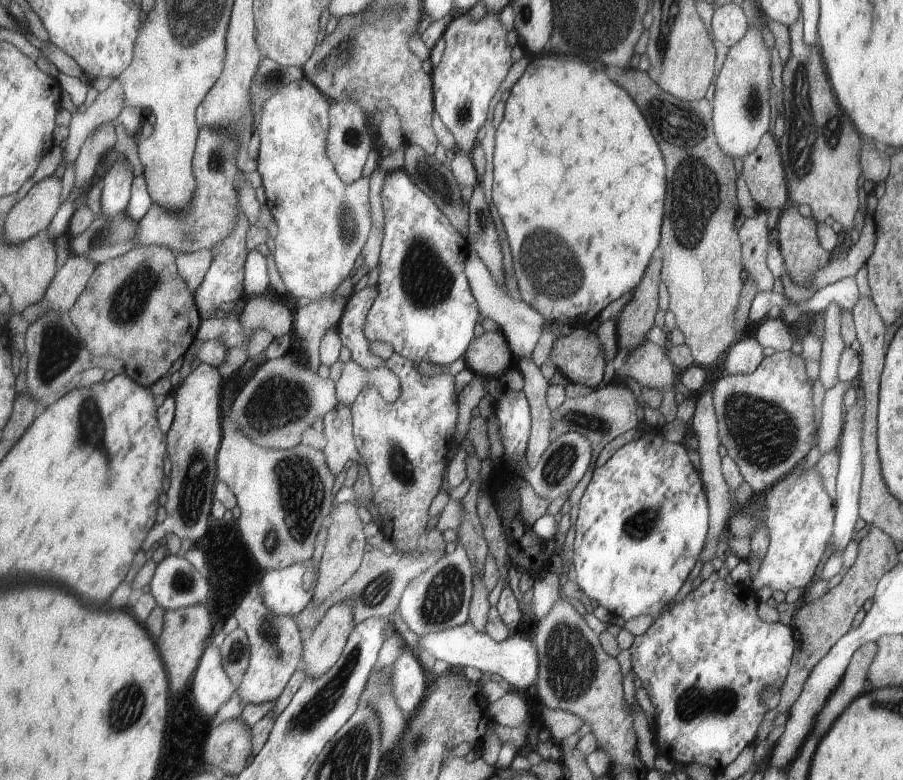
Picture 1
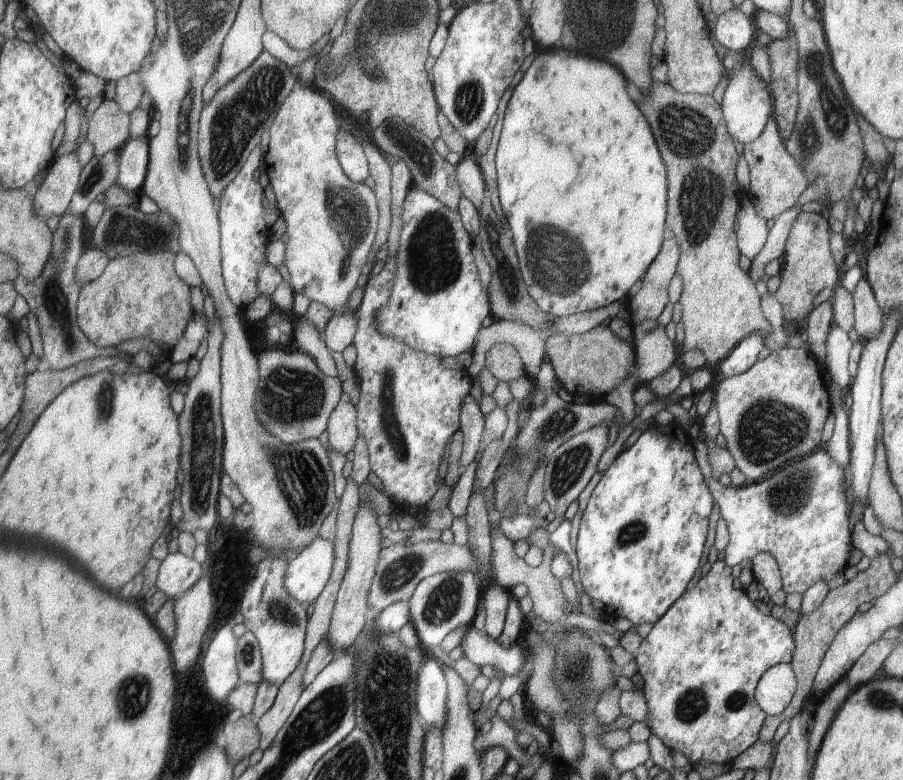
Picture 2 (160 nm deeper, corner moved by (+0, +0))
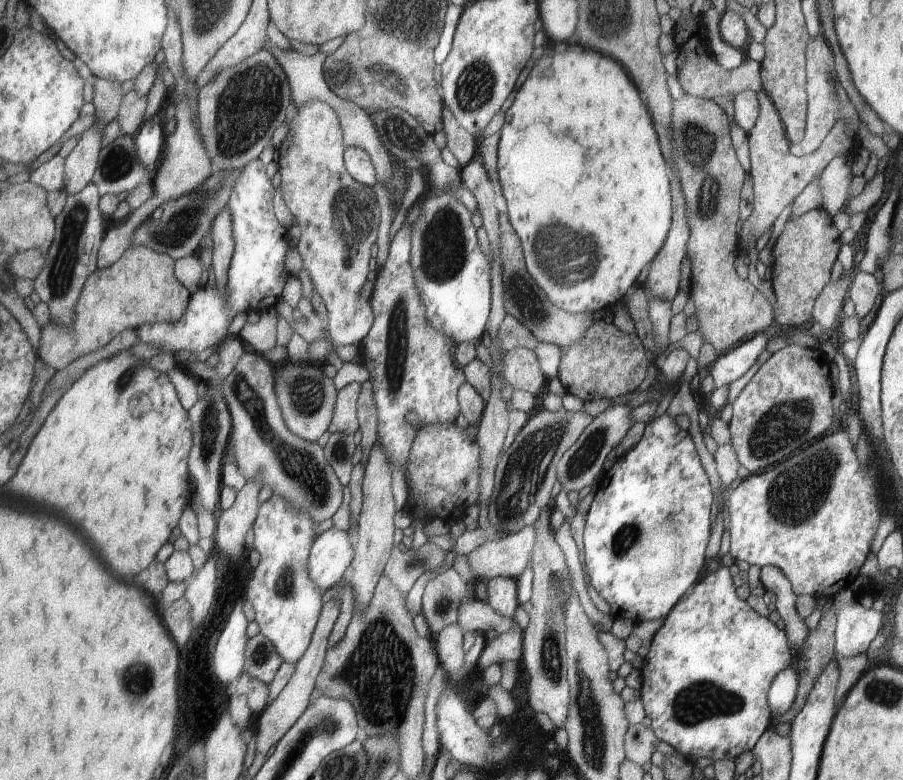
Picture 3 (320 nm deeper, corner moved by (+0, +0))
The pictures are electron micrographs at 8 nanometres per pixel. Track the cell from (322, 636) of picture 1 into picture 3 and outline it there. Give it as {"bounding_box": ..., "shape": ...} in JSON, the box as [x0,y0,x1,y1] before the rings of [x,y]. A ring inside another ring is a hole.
{"bounding_box":[352,443,395,611],"shape":[[[379,443],[373,447],[364,478],[363,492],[364,503],[358,520],[358,540],[355,543],[356,555],[352,566],[354,568],[352,583],[356,592],[356,611],[364,611],[372,602],[376,586],[380,583],[384,575],[385,567],[388,566],[395,542],[395,496],[393,496],[393,470],[391,470],[390,460],[383,450],[384,446]]]}

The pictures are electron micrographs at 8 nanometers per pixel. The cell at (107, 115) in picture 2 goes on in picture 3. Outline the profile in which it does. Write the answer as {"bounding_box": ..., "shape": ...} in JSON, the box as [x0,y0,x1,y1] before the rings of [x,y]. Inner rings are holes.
{"bounding_box":[118,89,148,136],"shape":[[[135,89],[129,91],[122,100],[118,116],[120,135],[135,136],[145,122],[145,113],[148,109],[148,94],[140,95]]]}

